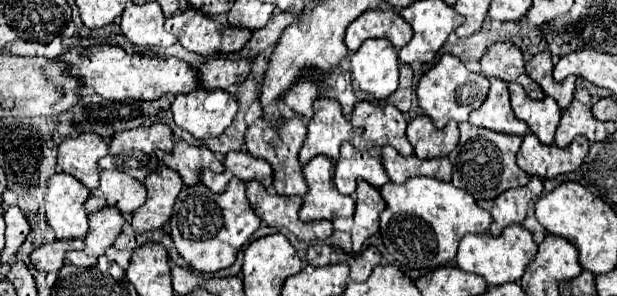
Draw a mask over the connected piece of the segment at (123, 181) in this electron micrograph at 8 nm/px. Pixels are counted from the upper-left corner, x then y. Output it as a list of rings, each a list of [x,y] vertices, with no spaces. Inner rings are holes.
[[[103,170],[101,184],[87,198],[85,210],[91,214],[91,212],[97,212],[105,206],[115,206],[123,214],[131,214],[141,204],[145,204],[145,198],[147,198],[145,186],[139,180],[125,176],[125,172]]]

